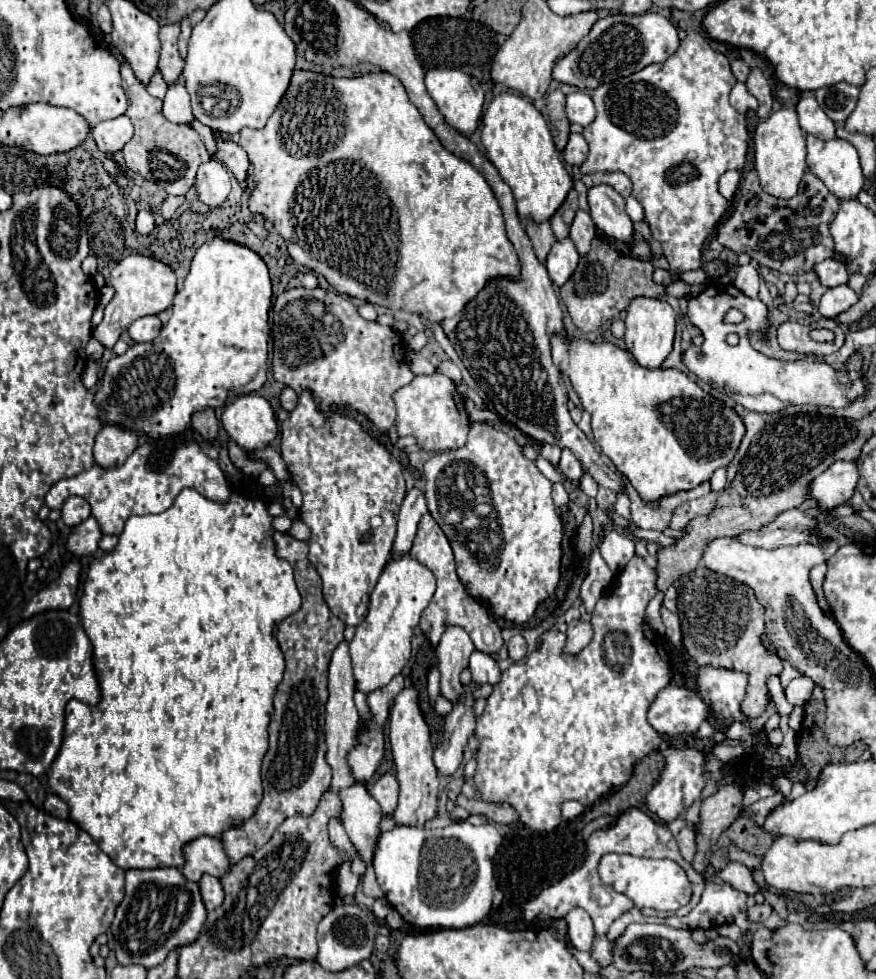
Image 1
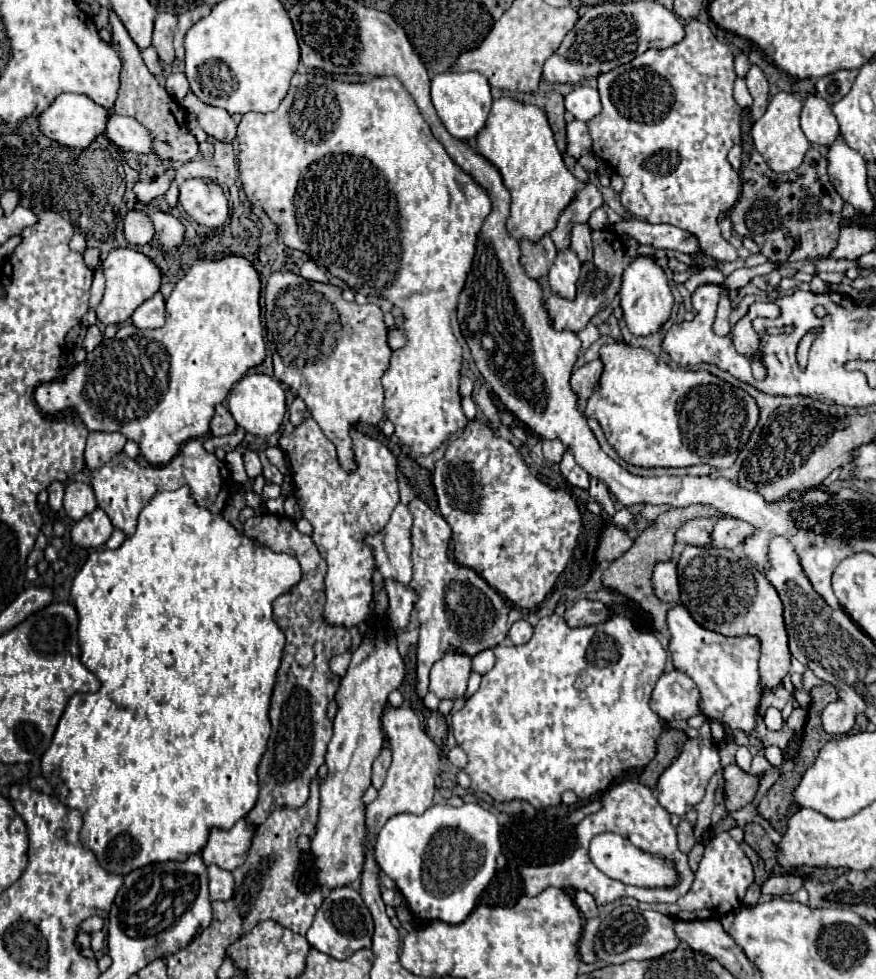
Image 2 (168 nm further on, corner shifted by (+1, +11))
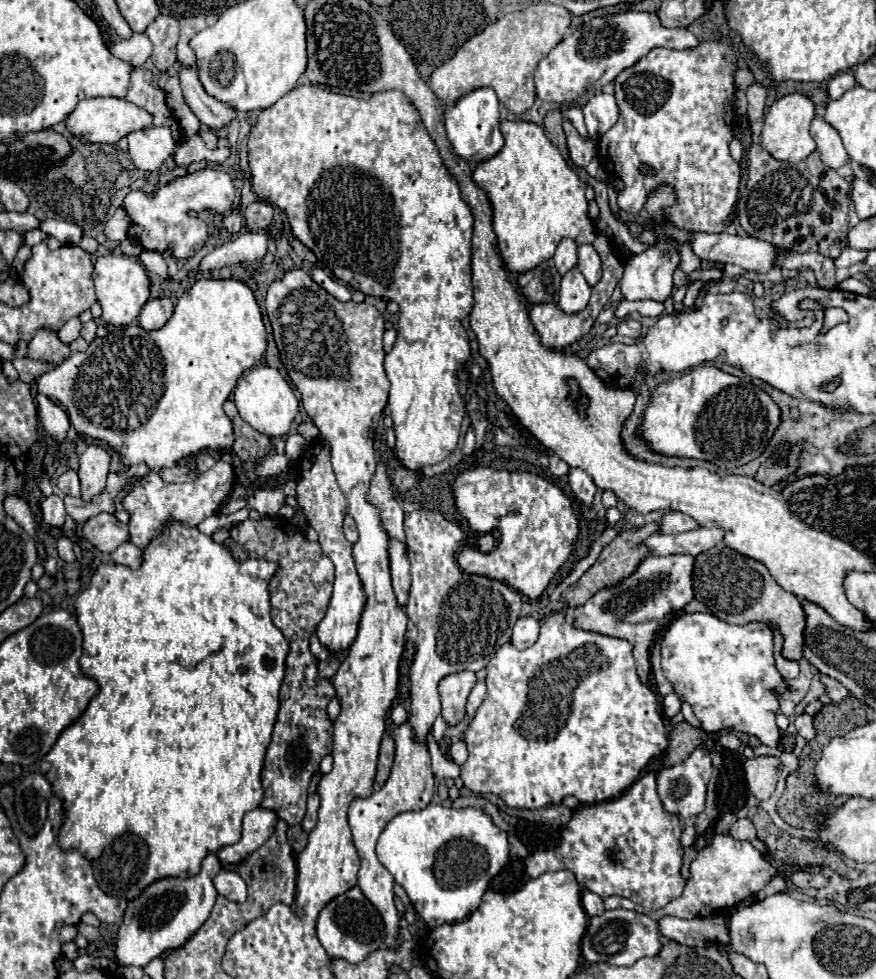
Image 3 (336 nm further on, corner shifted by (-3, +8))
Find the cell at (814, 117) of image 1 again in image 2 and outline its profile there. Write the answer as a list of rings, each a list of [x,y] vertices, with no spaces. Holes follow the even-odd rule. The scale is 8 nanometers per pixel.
[[[808,96],[804,100],[800,122],[806,138],[816,146],[830,148],[840,134],[836,116],[832,116],[828,102],[820,96]]]

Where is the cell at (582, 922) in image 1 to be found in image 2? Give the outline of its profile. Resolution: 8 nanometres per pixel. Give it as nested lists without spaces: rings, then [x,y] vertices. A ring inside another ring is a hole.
[[[582,890],[582,892],[576,892],[576,894],[574,894],[574,900],[576,900],[576,906],[580,908],[584,920],[598,916],[598,906],[596,906],[594,898],[592,898],[588,892],[584,892],[584,890]]]

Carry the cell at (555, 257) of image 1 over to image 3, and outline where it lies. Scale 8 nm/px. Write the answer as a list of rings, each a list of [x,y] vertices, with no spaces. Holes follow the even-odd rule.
[[[574,267],[562,277],[558,307],[566,313],[578,313],[588,305],[588,301],[590,301],[590,285],[586,283],[578,267]]]

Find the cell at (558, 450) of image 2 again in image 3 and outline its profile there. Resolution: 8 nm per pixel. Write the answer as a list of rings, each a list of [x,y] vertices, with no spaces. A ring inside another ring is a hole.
[[[552,455],[550,457],[550,471],[552,471],[552,475],[556,475],[556,477],[562,477],[562,475],[566,475],[568,473],[568,463],[566,461],[562,461],[558,455]]]

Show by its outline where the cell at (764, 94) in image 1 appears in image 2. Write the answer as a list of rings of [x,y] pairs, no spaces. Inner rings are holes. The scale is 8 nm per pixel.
[[[752,66],[746,74],[746,84],[748,84],[748,90],[754,98],[754,104],[750,108],[752,118],[758,120],[766,112],[766,106],[768,106],[768,80],[758,66]]]

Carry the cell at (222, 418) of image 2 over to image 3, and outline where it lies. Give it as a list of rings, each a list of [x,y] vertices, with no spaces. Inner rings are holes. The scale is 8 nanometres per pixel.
[[[228,399],[224,403],[224,411],[226,415],[232,419],[234,425],[234,445],[232,451],[242,459],[242,461],[258,461],[260,457],[268,455],[270,451],[270,437],[254,431],[248,423],[244,423],[234,407],[234,401]],[[262,435],[262,437],[260,437]]]

